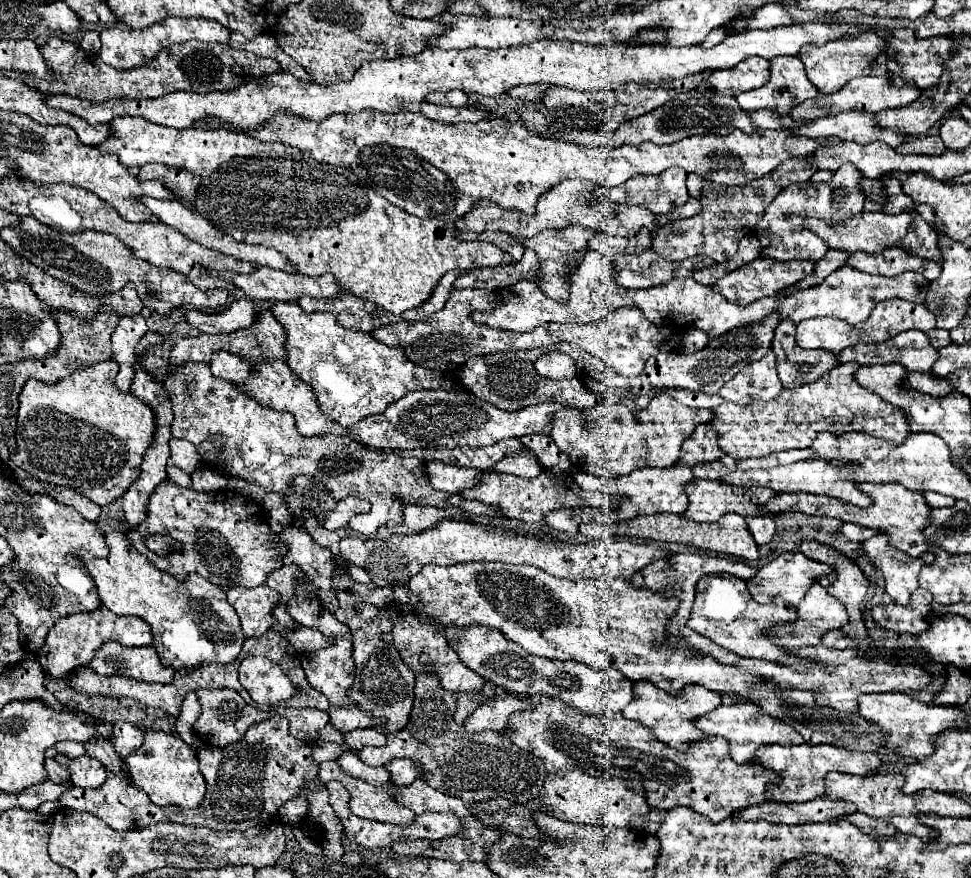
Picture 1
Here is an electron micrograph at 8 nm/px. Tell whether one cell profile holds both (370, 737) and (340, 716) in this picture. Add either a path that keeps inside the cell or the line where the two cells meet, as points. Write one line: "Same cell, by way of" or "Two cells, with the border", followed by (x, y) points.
Two cells, with the border (344, 734), (349, 733), (349, 731), (354, 731), (355, 729), (360, 728), (379, 729)

